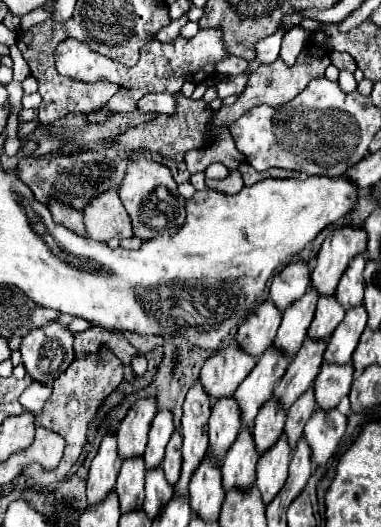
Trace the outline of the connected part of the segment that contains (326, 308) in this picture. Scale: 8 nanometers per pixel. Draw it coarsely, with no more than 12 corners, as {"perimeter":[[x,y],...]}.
{"perimeter":[[334,295],[320,297],[310,339],[330,339],[344,319]]}

